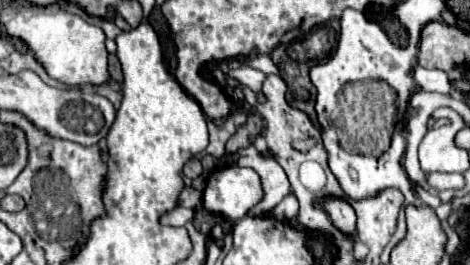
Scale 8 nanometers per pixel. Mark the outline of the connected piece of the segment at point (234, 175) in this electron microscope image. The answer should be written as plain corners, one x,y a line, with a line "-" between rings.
228,166
210,174
202,204
212,214
242,220
262,200
262,196
260,176
252,168

